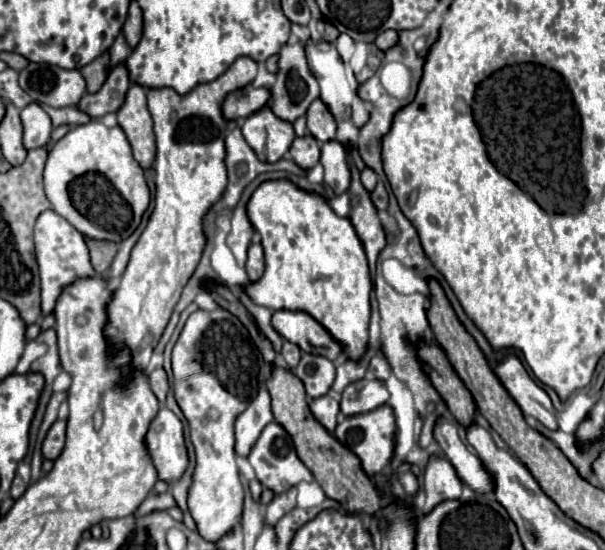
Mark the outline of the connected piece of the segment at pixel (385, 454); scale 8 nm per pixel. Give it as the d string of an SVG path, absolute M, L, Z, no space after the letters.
M381 405L379 409L373 409L369 413L359 413L359 415L345 417L337 425L335 437L361 459L361 465L363 465L367 475L375 475L389 465L389 461L393 457L393 451L395 451L395 439L397 439L395 411L389 405Z

